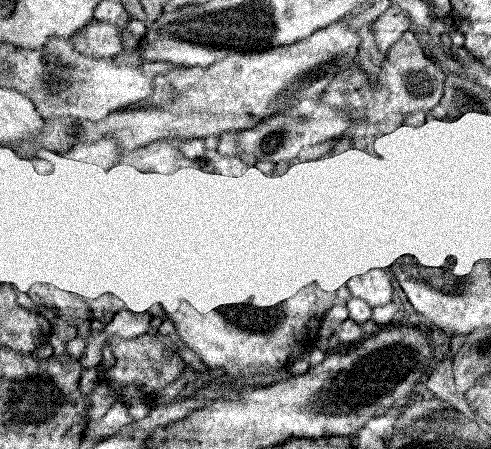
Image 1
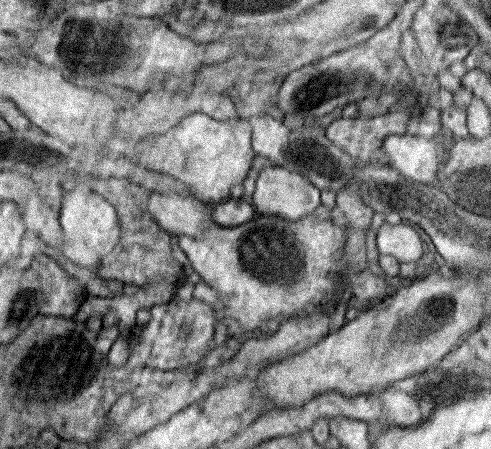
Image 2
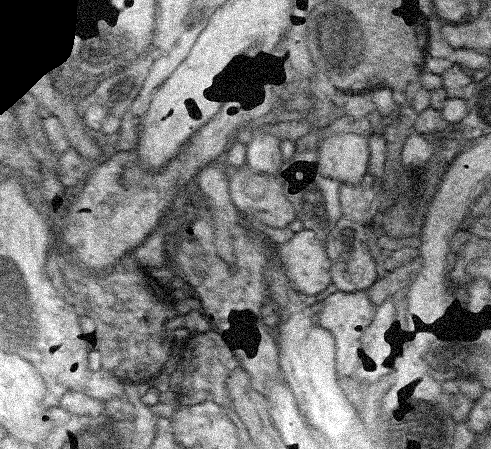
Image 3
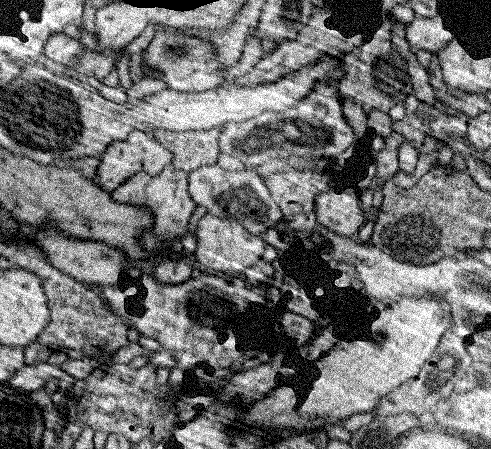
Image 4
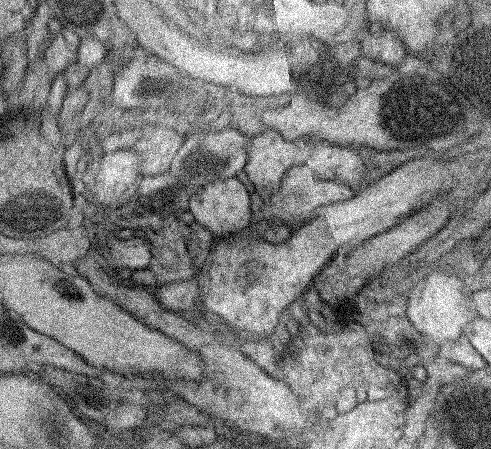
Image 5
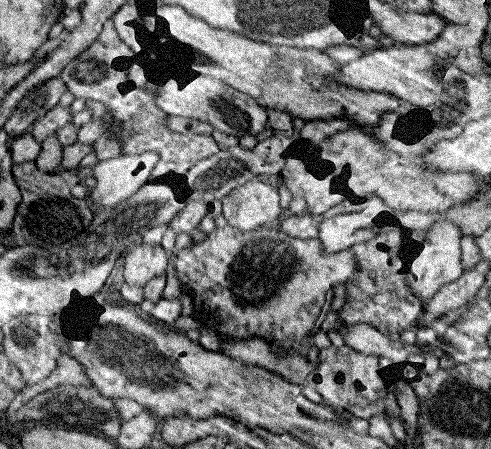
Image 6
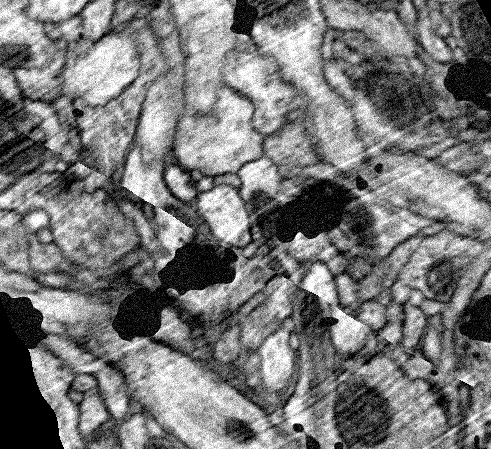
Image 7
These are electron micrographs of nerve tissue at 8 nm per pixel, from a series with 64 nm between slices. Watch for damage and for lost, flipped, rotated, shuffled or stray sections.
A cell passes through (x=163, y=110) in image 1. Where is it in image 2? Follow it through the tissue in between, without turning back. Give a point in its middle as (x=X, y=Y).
(x=350, y=15)

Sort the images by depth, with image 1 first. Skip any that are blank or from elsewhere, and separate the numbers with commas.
1, 6, 2, 7, 4, 5, 3

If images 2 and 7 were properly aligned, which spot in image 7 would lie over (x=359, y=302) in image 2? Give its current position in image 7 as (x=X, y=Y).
(x=211, y=355)

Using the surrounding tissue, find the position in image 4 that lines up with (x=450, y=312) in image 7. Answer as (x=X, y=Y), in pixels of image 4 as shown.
(x=422, y=90)

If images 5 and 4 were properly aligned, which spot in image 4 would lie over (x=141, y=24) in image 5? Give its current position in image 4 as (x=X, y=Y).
(x=335, y=73)

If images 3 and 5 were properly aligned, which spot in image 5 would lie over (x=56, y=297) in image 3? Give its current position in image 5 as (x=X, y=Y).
(x=323, y=437)

